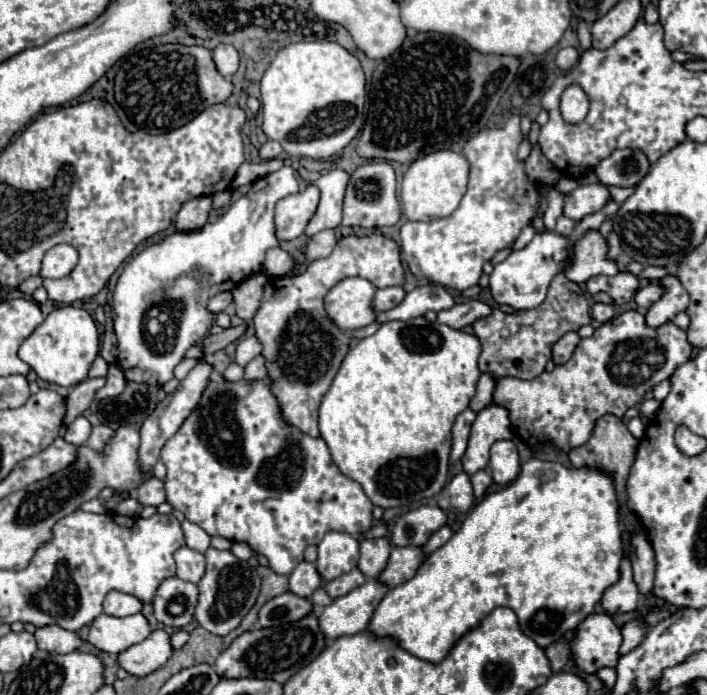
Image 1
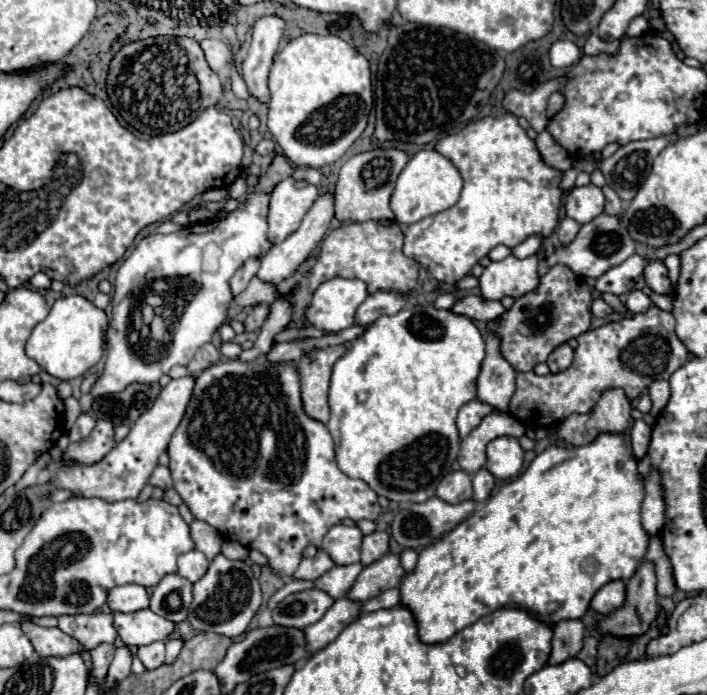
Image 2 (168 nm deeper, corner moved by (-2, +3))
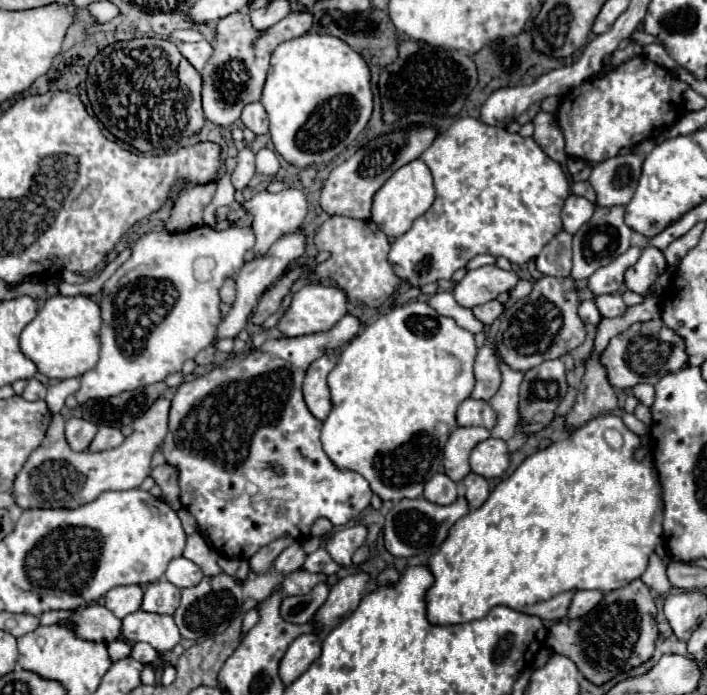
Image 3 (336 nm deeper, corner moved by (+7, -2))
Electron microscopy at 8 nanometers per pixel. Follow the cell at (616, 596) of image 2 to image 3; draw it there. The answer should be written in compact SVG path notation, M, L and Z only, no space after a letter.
M576 591L572 597L572 603L568 607L566 617L576 619L576 617L586 615L590 609L594 609L600 603L600 599L602 599L600 591Z

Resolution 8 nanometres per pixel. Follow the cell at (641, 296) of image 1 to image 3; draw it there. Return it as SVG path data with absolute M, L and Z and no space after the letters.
M600 295L594 299L602 317L618 317L626 311L626 305L620 295Z

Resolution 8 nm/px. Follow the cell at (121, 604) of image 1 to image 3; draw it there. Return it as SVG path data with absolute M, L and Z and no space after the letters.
M124 585L124 587L114 587L106 593L106 607L116 615L116 617L126 617L134 611L140 609L142 601L142 589L138 585Z

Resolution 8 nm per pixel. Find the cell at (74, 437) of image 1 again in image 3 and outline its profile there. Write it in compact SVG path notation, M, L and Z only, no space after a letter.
M70 417L66 419L66 441L74 451L88 451L88 445L92 443L98 427L90 421Z

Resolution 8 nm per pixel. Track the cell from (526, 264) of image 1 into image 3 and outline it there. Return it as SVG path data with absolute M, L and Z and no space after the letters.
M484 265L468 271L464 279L454 287L452 295L462 307L476 307L496 299L504 291L512 291L518 283L514 271L502 271L494 265Z

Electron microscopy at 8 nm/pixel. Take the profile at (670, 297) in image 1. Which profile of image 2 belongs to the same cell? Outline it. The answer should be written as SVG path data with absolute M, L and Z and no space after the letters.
M649 262L645 266L645 280L647 280L647 286L657 294L671 294L673 290L669 272L663 262Z

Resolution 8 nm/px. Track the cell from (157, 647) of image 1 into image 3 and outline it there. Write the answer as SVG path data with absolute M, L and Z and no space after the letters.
M134 643L134 649L132 649L132 657L140 663L152 663L156 659L158 651L152 649L148 643Z

